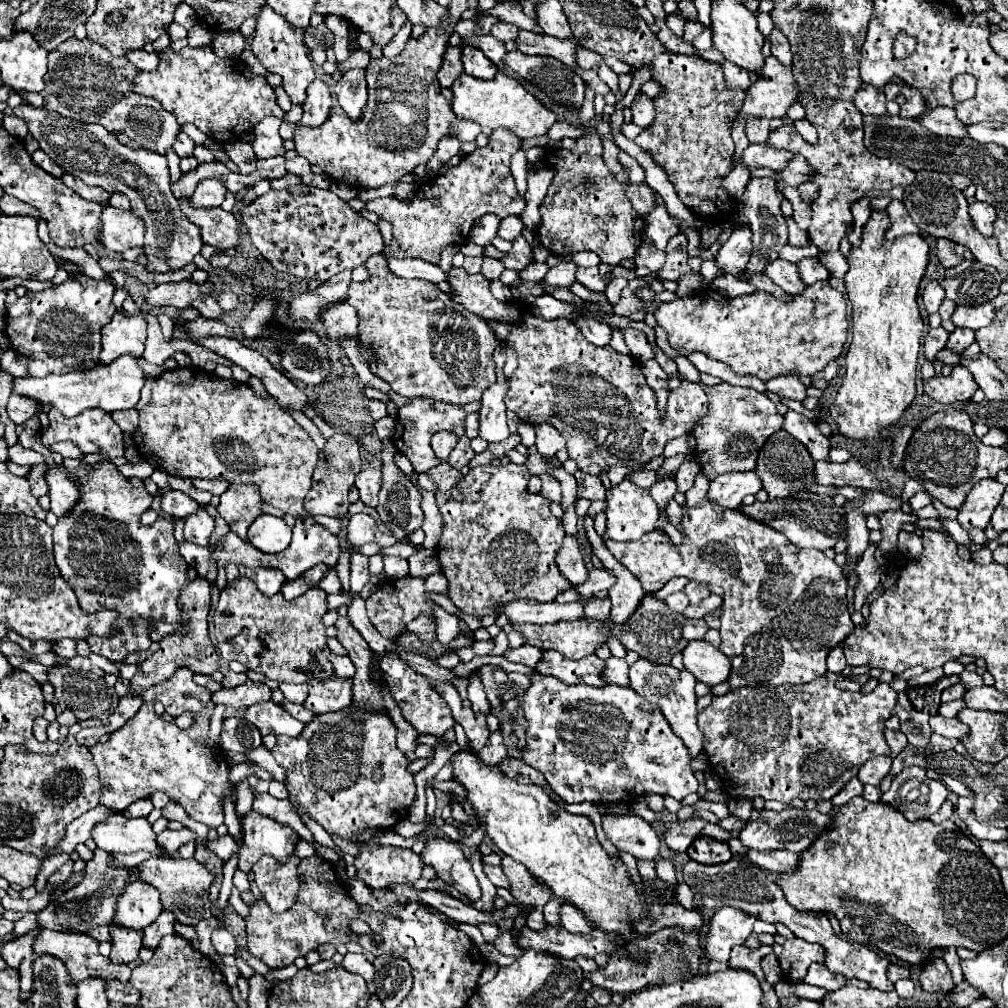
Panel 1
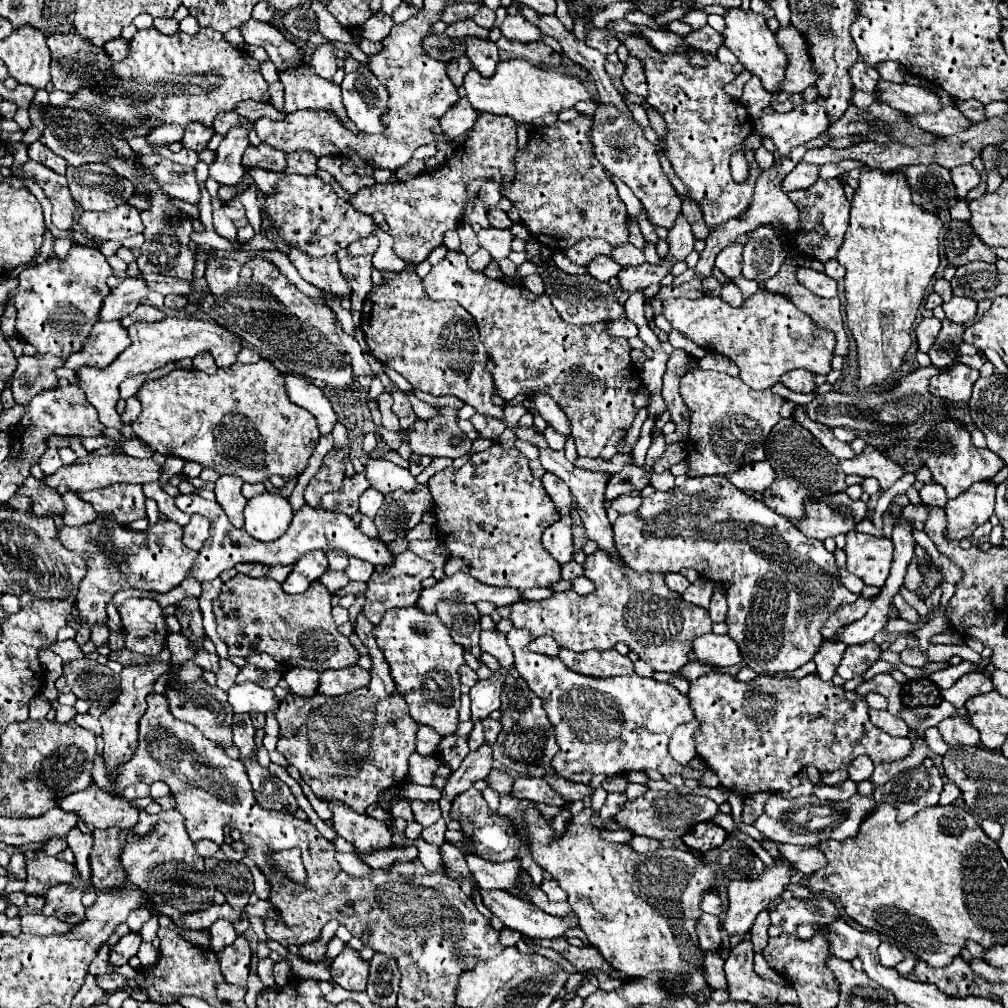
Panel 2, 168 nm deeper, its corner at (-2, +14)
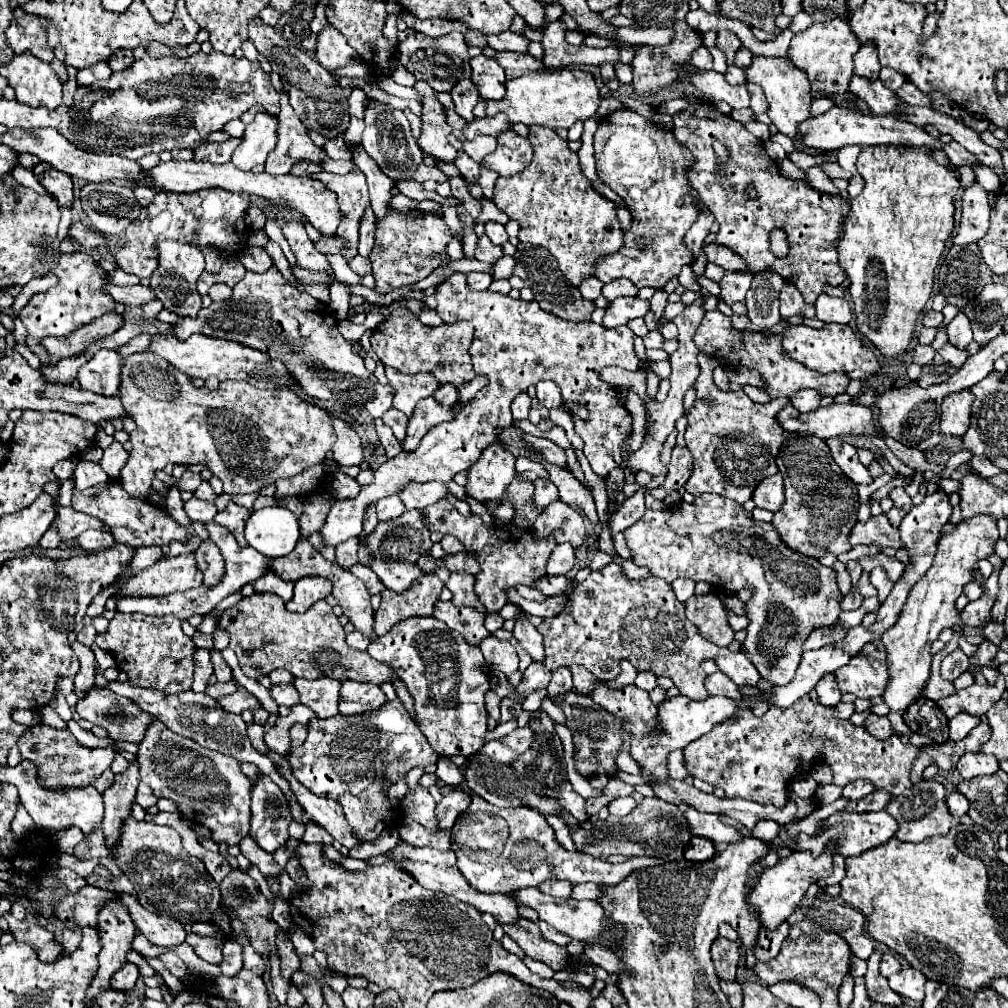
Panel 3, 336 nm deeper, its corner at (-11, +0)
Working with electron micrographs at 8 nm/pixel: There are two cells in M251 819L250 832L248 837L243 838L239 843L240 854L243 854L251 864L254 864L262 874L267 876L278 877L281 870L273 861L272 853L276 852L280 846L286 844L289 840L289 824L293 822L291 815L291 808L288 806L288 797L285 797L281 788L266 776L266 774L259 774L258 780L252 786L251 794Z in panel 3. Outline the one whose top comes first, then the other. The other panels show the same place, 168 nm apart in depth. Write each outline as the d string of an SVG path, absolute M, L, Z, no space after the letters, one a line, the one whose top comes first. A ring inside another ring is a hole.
M259 774L252 786L250 832L257 845L272 854L289 840L289 824L293 822L288 797L266 776Z
M251 836L243 838L242 842L239 843L240 854L243 854L251 864L254 864L262 874L267 876L278 877L281 870L273 861L272 854L262 850L259 845L251 838Z

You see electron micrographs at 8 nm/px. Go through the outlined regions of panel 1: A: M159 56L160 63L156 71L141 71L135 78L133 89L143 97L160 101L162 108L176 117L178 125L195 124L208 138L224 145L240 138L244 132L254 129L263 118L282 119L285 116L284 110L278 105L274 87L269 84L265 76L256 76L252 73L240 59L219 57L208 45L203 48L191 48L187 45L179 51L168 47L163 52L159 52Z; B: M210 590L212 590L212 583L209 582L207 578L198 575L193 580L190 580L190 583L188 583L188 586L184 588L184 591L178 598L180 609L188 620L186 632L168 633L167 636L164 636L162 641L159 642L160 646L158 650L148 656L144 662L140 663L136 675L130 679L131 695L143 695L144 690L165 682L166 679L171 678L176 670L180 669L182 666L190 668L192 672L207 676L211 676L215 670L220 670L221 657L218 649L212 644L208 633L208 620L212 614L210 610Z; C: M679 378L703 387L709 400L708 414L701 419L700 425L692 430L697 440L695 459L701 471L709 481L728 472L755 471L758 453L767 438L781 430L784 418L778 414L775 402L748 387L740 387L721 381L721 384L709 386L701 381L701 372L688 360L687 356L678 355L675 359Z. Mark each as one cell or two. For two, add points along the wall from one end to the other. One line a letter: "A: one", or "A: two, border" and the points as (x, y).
A: one
B: one
C: one

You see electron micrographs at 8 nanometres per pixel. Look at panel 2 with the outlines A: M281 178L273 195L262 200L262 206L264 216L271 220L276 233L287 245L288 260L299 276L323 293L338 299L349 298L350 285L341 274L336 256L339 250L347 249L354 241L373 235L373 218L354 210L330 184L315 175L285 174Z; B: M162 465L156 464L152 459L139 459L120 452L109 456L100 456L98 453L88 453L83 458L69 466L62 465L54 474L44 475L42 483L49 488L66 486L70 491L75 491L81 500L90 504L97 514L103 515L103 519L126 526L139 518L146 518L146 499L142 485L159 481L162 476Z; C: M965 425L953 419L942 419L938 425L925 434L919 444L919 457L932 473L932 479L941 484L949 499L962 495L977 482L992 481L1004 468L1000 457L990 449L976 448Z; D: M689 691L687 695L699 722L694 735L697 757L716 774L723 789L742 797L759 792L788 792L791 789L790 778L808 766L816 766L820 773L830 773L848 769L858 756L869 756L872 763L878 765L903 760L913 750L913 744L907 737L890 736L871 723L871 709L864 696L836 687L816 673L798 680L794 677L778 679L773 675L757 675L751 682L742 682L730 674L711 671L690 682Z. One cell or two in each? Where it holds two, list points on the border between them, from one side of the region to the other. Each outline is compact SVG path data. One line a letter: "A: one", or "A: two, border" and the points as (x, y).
A: two, border (287, 245), (297, 246), (315, 258), (326, 254), (336, 255)
B: two, border (141, 485), (129, 482), (116, 482), (93, 490), (75, 491)
C: one
D: one

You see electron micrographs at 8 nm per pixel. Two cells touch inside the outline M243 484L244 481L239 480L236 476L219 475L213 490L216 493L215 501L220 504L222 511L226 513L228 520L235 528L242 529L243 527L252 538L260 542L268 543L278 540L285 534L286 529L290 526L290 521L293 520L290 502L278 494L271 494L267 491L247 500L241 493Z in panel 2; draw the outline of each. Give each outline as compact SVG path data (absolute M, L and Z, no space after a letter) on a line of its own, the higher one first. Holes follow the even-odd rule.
M219 475L213 490L216 493L215 501L220 504L231 524L238 529L244 527L244 509L248 502L241 493L243 484L244 481L239 480L236 476Z
M264 491L253 496L244 509L244 530L260 542L274 542L285 534L293 520L290 502L278 494Z

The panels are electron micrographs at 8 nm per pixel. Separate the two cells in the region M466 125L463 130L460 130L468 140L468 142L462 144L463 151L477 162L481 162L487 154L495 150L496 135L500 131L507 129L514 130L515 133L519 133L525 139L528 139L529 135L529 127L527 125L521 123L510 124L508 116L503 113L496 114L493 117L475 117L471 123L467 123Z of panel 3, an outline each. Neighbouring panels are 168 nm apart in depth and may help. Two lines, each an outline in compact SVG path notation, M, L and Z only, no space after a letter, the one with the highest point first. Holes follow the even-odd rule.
M503 113L496 114L496 116L489 117L483 116L483 118L475 117L471 123L467 123L467 126L460 130L463 136L468 141L473 140L476 137L482 137L482 135L490 135L496 137L500 131L507 129L514 130L515 133L519 133L522 138L528 139L529 127L521 123L510 124L508 122L508 116Z
M482 135L482 137L473 138L463 145L463 151L465 151L468 156L477 162L481 162L487 154L495 150L496 147L496 137L490 135Z

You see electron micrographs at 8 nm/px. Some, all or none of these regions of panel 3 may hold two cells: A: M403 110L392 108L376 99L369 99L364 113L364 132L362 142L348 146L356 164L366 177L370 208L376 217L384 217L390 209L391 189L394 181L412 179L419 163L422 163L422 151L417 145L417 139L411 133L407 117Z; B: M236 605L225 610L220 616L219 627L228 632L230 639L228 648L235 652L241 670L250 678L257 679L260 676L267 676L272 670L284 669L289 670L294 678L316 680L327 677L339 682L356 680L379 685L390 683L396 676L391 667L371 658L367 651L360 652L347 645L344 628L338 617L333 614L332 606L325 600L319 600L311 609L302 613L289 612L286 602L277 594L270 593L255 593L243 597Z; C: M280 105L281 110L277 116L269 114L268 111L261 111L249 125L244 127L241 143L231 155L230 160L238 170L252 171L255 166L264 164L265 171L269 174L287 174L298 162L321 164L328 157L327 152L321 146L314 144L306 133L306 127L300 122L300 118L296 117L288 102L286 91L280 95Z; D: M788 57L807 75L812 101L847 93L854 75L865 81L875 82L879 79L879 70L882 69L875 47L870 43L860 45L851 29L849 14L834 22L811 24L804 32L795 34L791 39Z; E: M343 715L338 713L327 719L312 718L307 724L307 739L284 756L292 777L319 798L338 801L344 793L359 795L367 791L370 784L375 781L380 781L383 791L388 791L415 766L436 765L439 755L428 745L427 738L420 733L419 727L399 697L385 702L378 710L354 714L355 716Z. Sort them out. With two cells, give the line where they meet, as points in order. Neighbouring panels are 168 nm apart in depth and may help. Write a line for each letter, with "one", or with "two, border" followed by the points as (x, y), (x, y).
A: two, border (360, 143), (376, 162), (393, 181)
B: one
C: two, border (277, 116), (275, 145), (266, 155), (264, 163)
D: two, border (860, 45), (852, 58), (853, 65), (851, 69), (854, 74)
E: one

